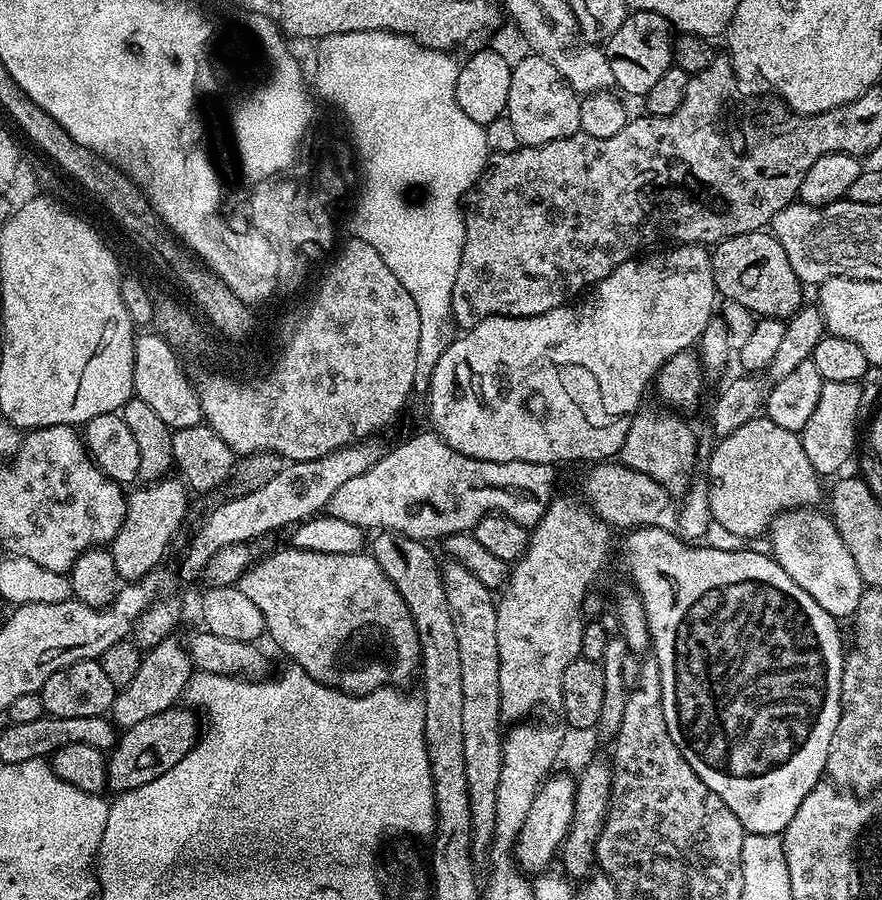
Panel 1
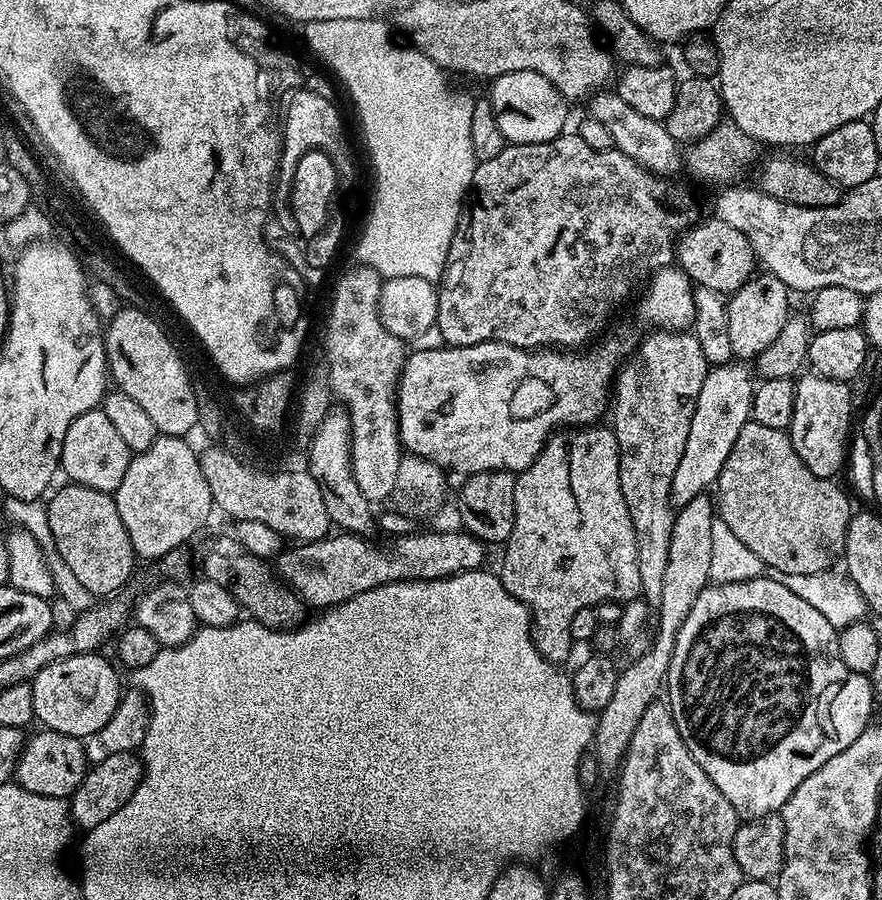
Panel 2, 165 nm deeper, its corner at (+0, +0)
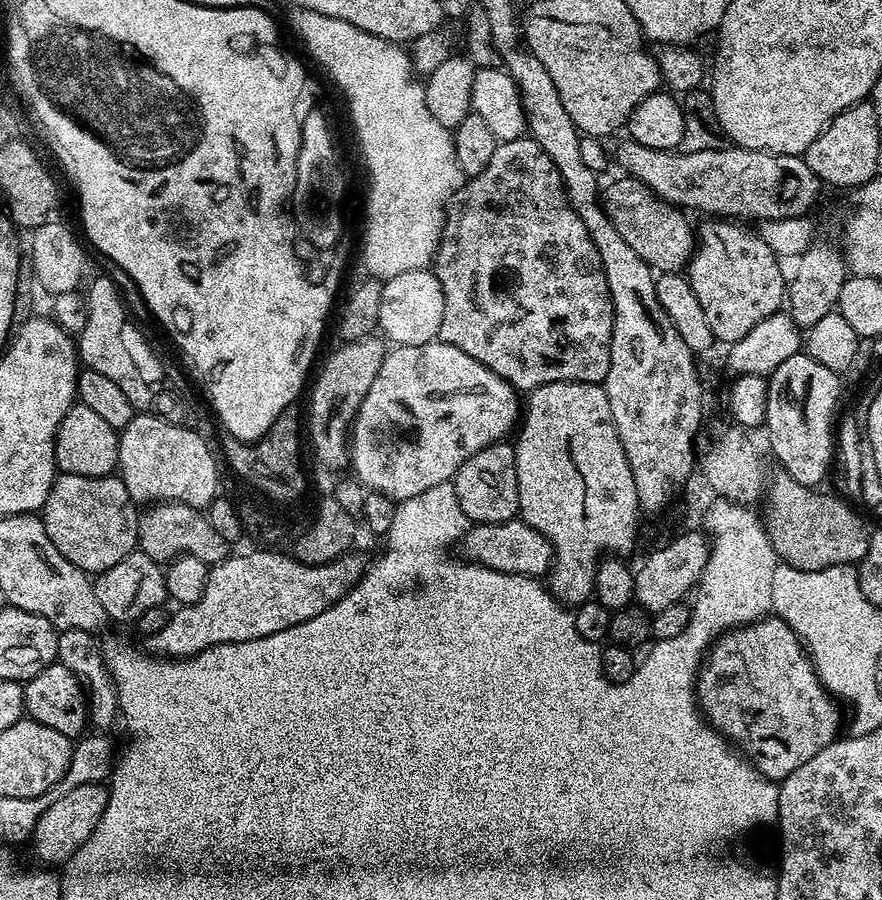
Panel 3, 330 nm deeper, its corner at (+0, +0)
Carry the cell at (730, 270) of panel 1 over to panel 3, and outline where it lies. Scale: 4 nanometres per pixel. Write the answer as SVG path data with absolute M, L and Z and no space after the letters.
M627 174L621 175L621 177L621 180L614 181L605 192L604 189L602 192L602 207L610 218L610 222L614 222L614 230L618 230L618 234L622 234L626 246L630 246L630 250L634 250L634 254L638 254L638 258L642 258L642 262L646 262L649 268L660 274L680 272L692 259L692 254L698 247L698 236L694 231L694 224L692 228L691 222L684 217L687 216L685 209L666 202L641 180L636 180Z

